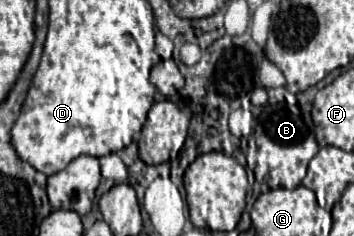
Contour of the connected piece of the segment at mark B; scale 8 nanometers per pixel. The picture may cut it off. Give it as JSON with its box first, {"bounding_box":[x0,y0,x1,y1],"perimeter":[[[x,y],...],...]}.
{"bounding_box":[245,97,318,189],"perimeter":[[[280,97],[278,101],[270,99],[270,103],[264,107],[264,111],[258,117],[258,125],[249,138],[245,152],[247,166],[253,167],[256,182],[266,183],[270,189],[278,189],[278,187],[294,189],[294,187],[298,187],[306,175],[310,159],[318,153],[318,143],[314,137],[312,119],[308,115],[302,115],[298,105],[288,105],[288,103],[296,103],[296,101],[286,101],[286,99],[294,99],[294,97]]]}

